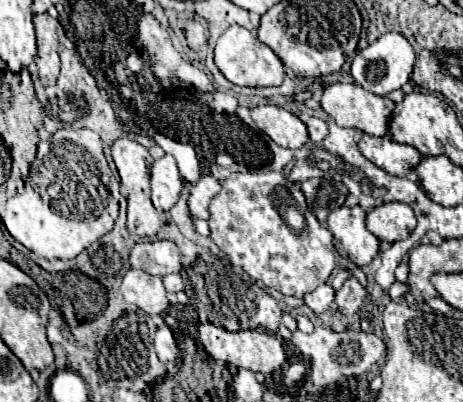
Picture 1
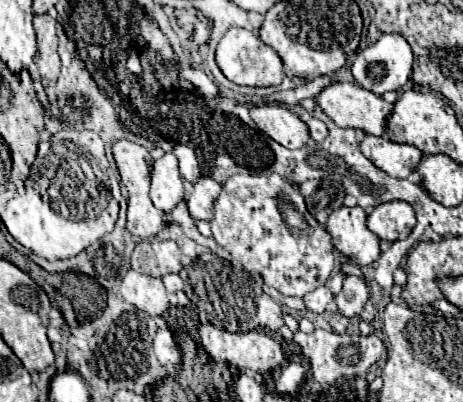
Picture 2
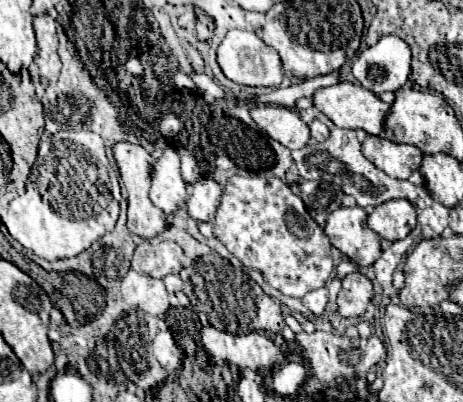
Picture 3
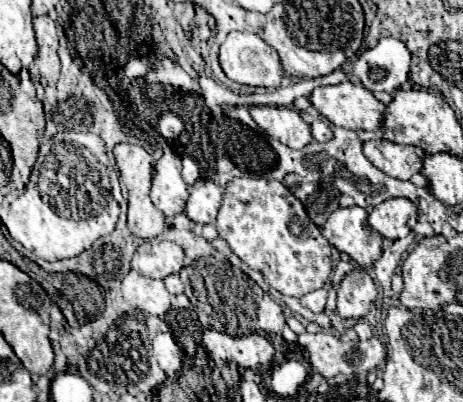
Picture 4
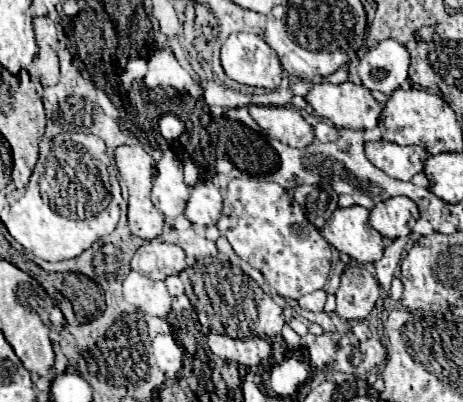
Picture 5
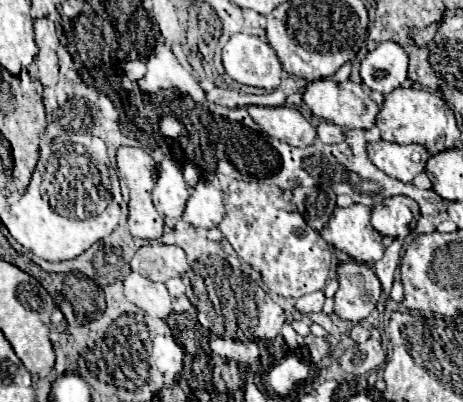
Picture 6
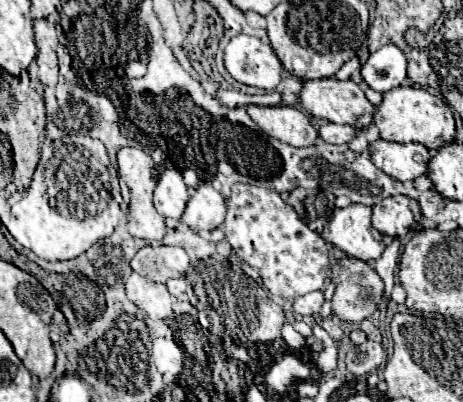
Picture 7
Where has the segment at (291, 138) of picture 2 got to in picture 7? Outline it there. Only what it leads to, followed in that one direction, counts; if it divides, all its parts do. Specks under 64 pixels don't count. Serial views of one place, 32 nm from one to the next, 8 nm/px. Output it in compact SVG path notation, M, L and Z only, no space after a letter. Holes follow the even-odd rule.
M248 106L248 114L264 134L284 144L302 148L318 138L318 130L296 106Z

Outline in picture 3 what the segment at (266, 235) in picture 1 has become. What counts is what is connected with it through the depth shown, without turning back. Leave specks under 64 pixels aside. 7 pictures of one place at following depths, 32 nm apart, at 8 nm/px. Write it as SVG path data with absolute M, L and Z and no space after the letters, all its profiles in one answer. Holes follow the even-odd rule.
M232 176L216 212L214 232L244 266L262 272L264 280L284 296L302 298L322 288L334 270L328 236L310 218L300 196L274 176Z

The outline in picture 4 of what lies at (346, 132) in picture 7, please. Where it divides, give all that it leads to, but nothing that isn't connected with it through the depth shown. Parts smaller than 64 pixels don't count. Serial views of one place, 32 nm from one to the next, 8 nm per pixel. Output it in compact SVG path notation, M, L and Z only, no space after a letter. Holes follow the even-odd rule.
M316 120L316 122L312 124L312 136L314 136L318 142L328 142L328 140L332 138L332 130L330 130L330 126L328 126L326 122Z

